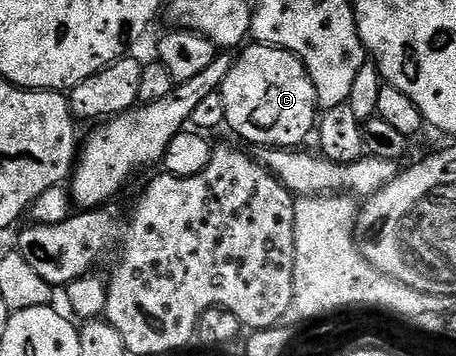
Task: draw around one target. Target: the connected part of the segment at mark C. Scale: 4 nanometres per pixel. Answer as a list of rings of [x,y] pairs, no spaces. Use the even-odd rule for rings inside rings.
[[[262,43],[243,46],[220,90],[224,97],[226,127],[254,143],[255,148],[301,148],[309,135],[311,138],[320,118],[316,89],[306,66],[291,51],[279,47],[265,47]]]

